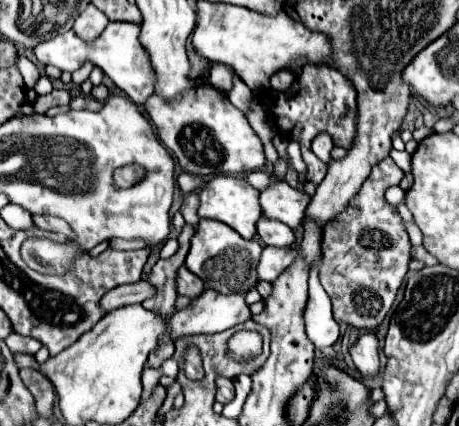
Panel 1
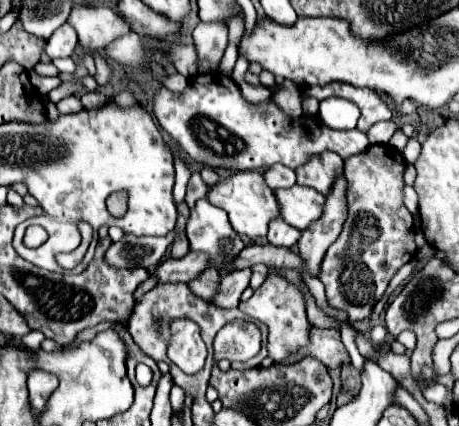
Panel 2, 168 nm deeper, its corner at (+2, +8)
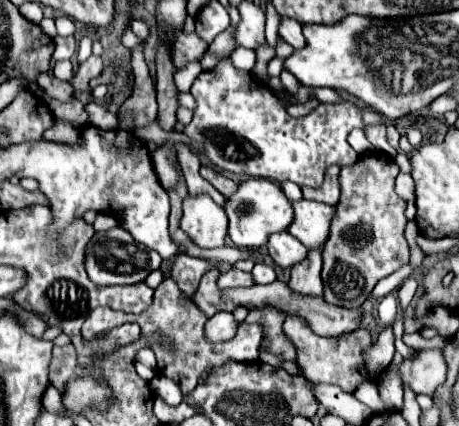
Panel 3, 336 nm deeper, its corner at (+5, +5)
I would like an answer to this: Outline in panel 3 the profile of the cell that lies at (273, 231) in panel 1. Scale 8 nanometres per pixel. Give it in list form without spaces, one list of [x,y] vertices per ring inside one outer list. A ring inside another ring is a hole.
[[[282,231],[278,235],[270,235],[268,253],[278,267],[286,269],[286,267],[294,267],[296,263],[304,261],[308,255],[308,249],[288,231]]]

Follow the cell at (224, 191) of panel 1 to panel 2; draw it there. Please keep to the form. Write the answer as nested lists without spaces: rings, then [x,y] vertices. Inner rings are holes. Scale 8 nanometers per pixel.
[[[245,170],[245,172],[233,172],[227,178],[221,178],[215,186],[209,188],[207,200],[217,206],[223,208],[229,214],[231,226],[249,238],[263,238],[267,234],[267,224],[269,220],[277,218],[277,200],[273,196],[273,190],[265,184],[263,176],[259,172],[253,170]]]

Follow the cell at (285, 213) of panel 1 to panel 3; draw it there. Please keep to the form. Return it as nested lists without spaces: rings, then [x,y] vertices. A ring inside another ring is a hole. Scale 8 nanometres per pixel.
[[[296,201],[294,205],[294,223],[288,233],[294,235],[308,249],[318,249],[326,243],[330,221],[336,215],[336,209],[318,201]]]

